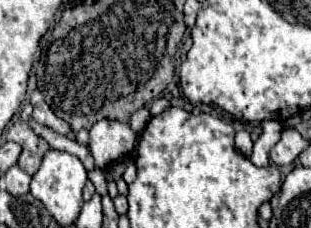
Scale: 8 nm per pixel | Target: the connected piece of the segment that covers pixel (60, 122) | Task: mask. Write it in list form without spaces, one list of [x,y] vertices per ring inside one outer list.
[[[38,91],[32,93],[30,103],[32,103],[32,107],[34,107],[32,119],[34,119],[36,123],[40,123],[40,125],[44,125],[44,127],[48,127],[48,129],[52,129],[52,131],[68,137],[68,139],[76,139],[76,135],[74,135],[74,131],[70,129],[70,125],[68,125],[64,119],[60,119],[60,117],[54,115],[54,111],[48,107],[48,103],[44,101],[44,97],[42,97]]]

